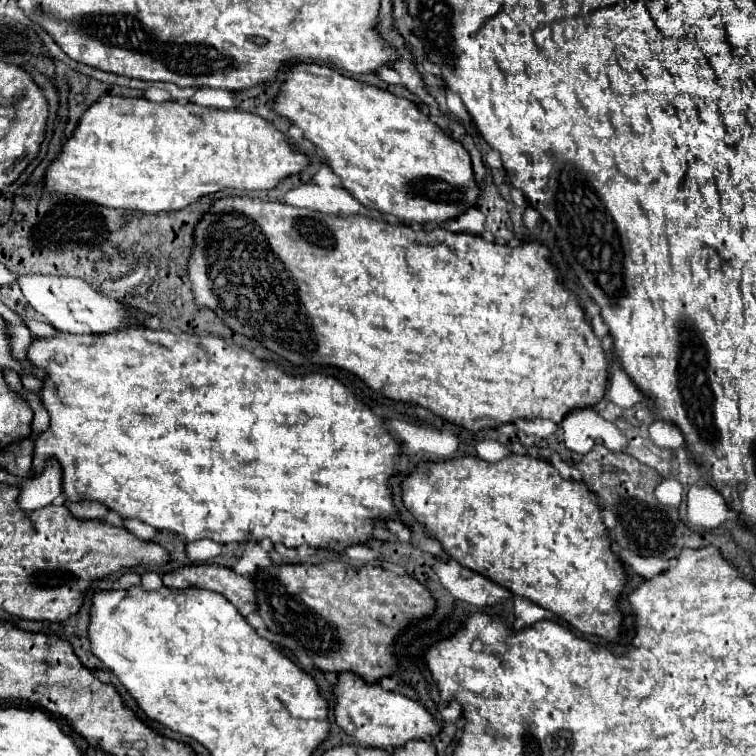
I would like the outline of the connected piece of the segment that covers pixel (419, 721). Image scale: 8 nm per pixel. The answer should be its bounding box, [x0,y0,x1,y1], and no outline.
[334,673,442,751]

